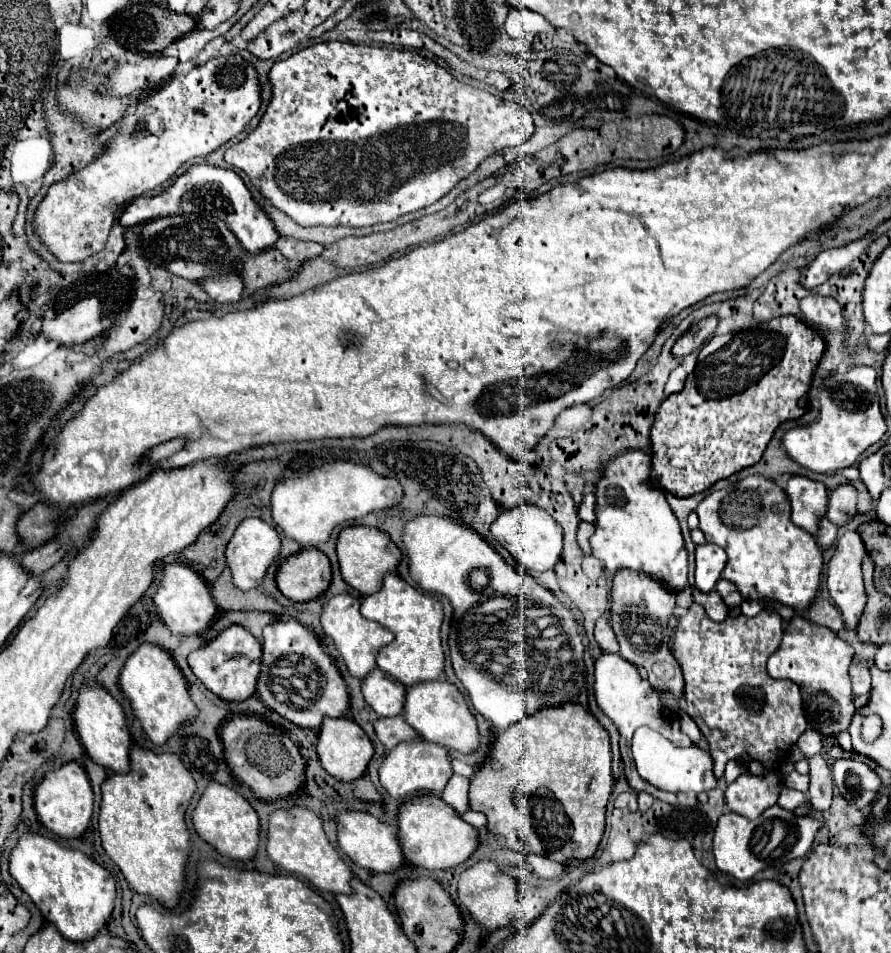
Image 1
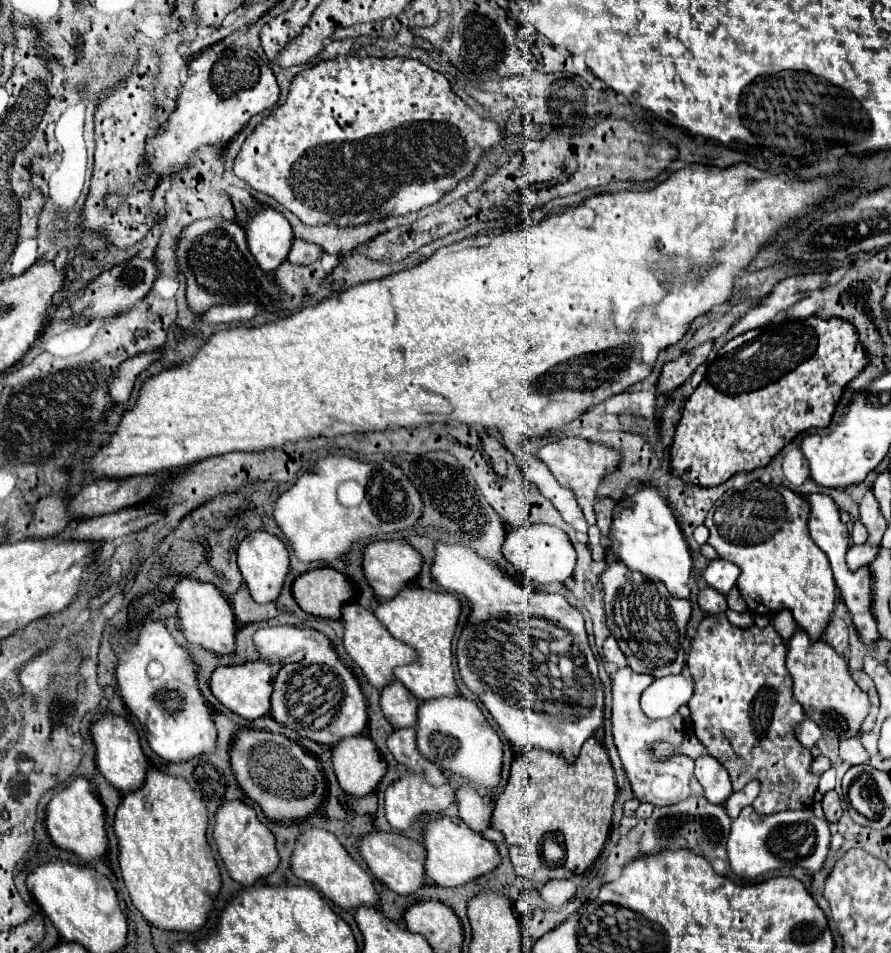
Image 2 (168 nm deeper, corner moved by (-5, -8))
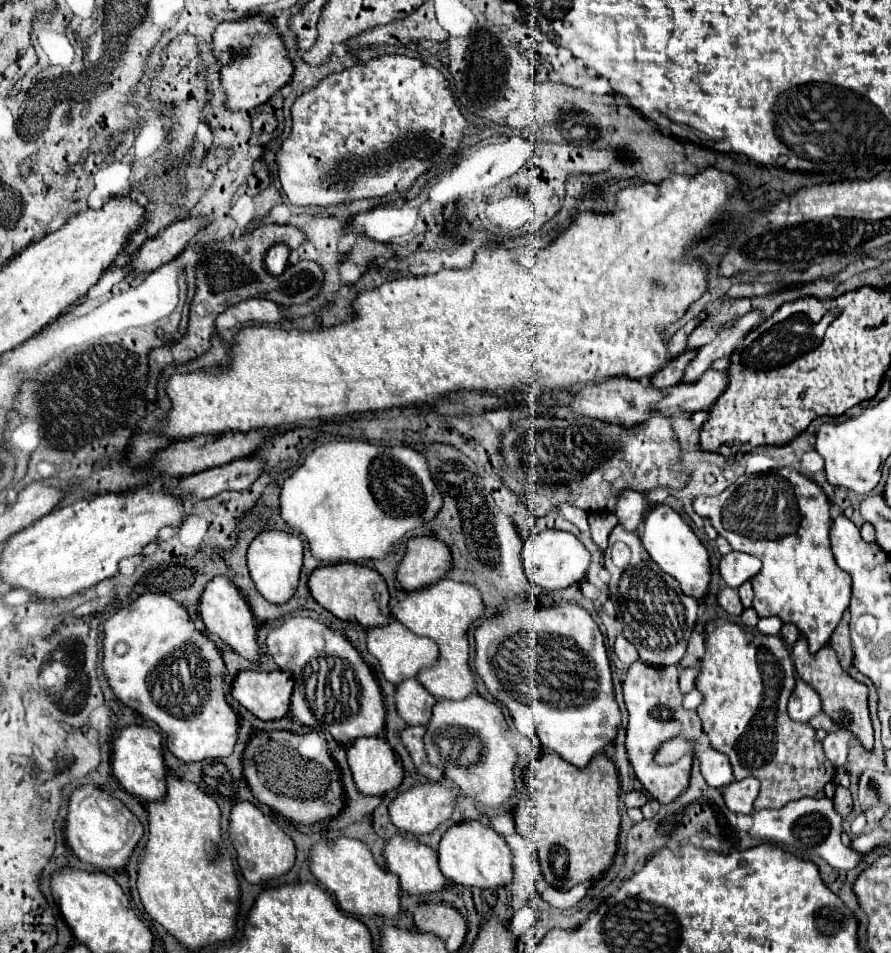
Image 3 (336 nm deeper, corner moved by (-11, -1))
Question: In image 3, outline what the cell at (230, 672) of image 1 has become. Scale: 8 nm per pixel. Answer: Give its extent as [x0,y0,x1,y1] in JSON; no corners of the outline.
[232,671,292,721]

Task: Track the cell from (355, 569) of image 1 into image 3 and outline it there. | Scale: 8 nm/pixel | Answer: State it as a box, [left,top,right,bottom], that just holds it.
[396,537,450,591]

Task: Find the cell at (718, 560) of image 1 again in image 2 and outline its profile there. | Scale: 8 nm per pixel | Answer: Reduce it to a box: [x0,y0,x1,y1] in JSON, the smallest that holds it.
[702,558,740,594]

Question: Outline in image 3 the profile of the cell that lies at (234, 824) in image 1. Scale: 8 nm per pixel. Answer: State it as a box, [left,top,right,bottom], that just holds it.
[228,801,296,883]

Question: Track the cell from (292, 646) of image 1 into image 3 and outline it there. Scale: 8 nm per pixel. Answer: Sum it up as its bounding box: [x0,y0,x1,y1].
[266,617,386,745]

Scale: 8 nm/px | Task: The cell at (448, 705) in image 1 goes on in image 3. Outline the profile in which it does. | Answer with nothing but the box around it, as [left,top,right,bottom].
[424,693,518,807]

